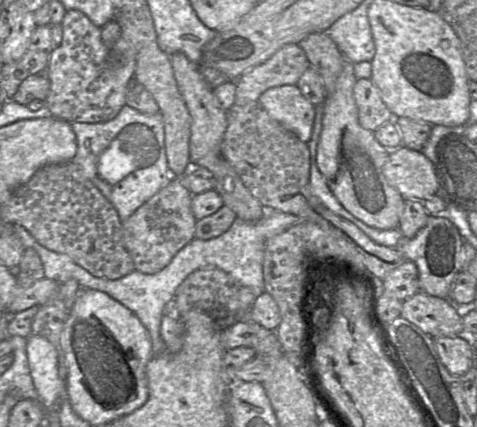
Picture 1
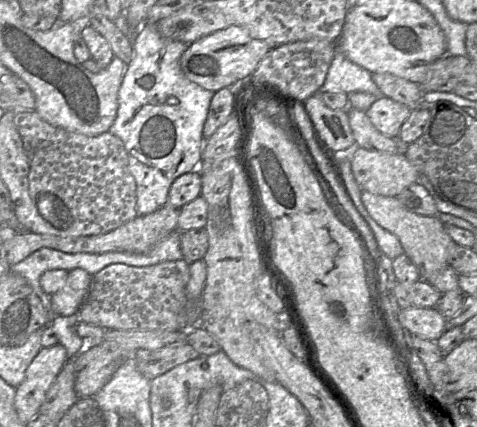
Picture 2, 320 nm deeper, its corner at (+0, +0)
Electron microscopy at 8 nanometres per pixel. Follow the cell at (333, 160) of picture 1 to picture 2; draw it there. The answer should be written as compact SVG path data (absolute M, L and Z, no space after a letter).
M362 191L361 199L369 212L370 216L384 229L394 234L403 247L404 253L410 258L419 270L420 279L428 279L432 273L440 270L445 265L448 265L448 259L450 256L450 249L452 243L455 243L448 235L445 225L440 221L437 216L421 216L410 210L408 210L398 197L382 196L370 193L368 191Z

